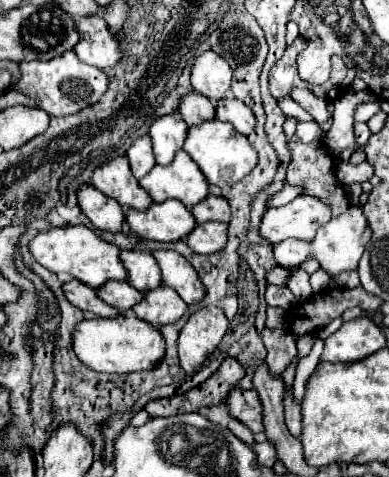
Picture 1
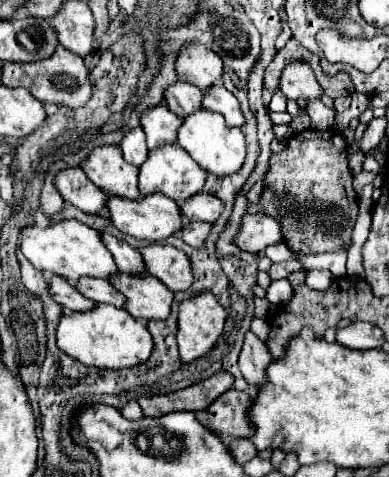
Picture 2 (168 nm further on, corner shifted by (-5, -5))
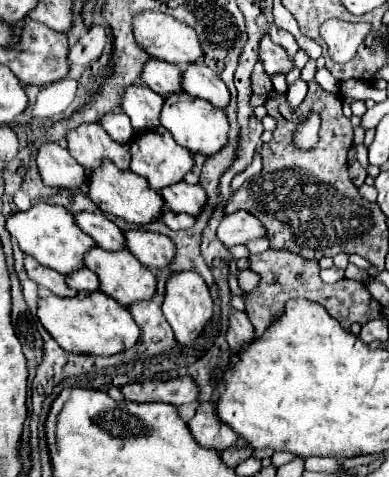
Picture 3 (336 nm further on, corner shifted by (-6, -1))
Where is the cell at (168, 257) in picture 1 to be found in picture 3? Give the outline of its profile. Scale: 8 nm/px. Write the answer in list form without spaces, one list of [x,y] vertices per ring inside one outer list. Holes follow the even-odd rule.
[[[128,231],[128,251],[146,267],[158,271],[166,269],[176,257],[176,245],[170,237],[150,231]]]

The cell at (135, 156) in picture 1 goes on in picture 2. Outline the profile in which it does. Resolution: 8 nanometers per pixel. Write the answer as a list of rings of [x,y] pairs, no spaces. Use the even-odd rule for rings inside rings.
[[[135,127],[135,129],[129,129],[125,133],[125,137],[121,139],[121,151],[123,151],[123,157],[135,165],[135,167],[141,167],[143,161],[147,159],[149,155],[149,149],[147,149],[147,143],[145,143],[145,133],[141,127]]]

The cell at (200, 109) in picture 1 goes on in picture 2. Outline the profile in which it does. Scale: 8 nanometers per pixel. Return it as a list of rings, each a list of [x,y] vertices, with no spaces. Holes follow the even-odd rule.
[[[175,81],[163,91],[167,107],[177,115],[185,117],[187,113],[193,113],[195,109],[201,109],[203,91],[195,89],[195,85],[189,85],[185,81]]]

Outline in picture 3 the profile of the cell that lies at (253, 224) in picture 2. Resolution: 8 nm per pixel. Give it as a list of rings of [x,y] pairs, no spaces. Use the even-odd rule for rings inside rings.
[[[236,211],[232,215],[226,215],[218,227],[218,239],[226,247],[246,245],[252,239],[264,237],[264,233],[264,225],[248,211]]]

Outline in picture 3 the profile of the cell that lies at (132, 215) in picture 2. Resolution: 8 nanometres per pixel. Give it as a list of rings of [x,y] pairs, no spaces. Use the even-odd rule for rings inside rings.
[[[104,165],[100,173],[90,173],[88,179],[88,197],[100,207],[102,213],[116,215],[128,223],[136,225],[146,225],[152,221],[158,221],[160,215],[164,213],[164,197],[154,191],[148,181],[132,171],[120,173],[114,169],[114,165]]]

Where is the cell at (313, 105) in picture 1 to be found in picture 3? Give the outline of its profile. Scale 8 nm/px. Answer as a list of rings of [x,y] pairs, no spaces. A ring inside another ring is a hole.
[[[262,37],[262,41],[260,41],[260,59],[262,59],[262,63],[266,67],[266,73],[270,77],[274,77],[278,73],[288,75],[294,67],[288,51],[284,47],[272,43],[270,37]]]

